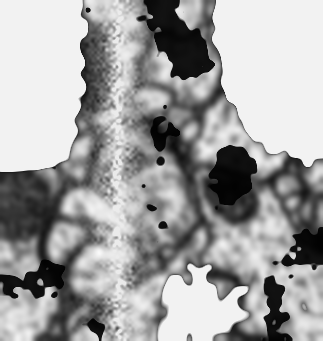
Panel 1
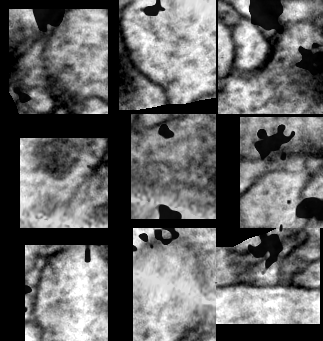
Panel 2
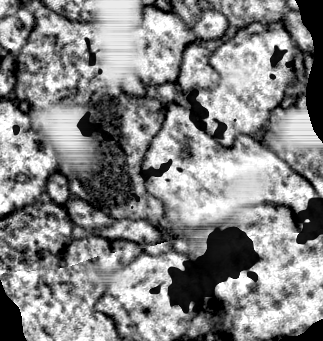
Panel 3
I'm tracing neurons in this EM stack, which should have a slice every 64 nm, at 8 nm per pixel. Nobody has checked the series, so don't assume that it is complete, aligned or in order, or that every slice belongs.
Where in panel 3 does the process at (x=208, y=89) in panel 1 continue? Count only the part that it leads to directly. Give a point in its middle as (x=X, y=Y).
(x=154, y=50)

